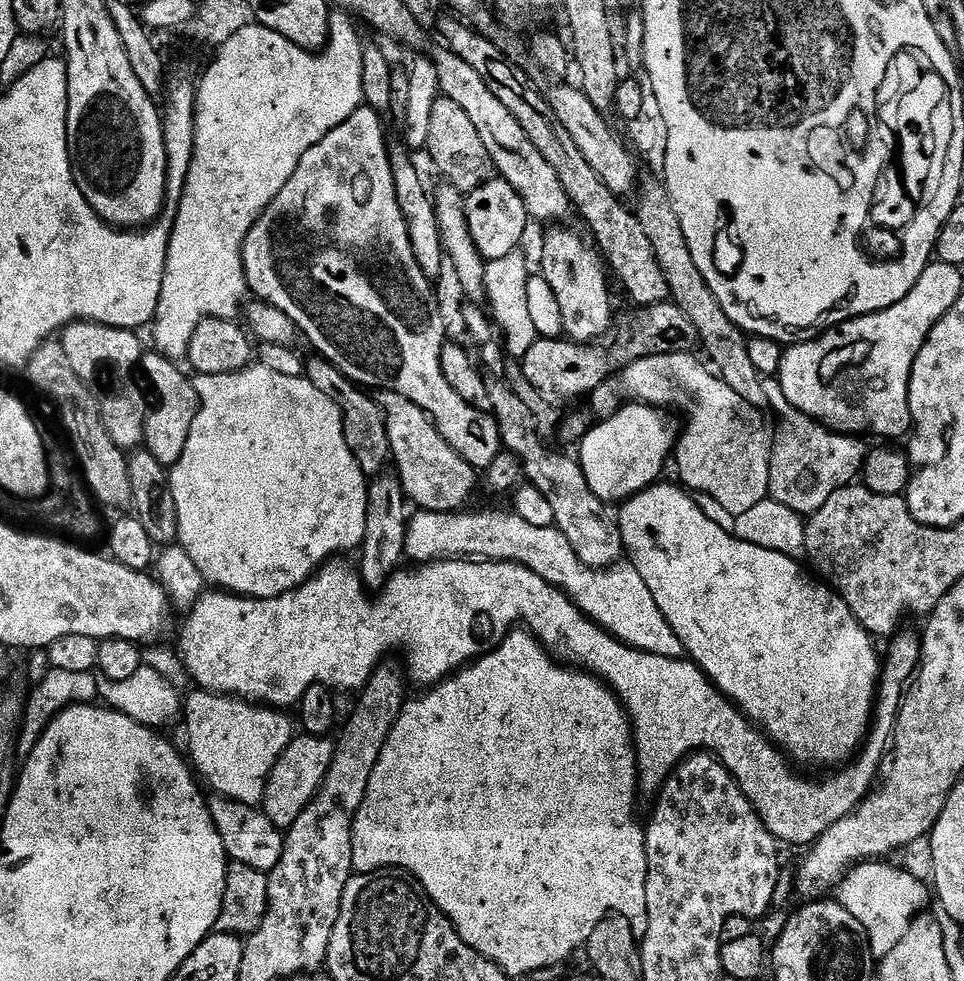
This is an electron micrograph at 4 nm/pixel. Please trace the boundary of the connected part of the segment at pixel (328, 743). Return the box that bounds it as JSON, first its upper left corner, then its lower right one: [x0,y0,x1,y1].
[262,736,335,824]

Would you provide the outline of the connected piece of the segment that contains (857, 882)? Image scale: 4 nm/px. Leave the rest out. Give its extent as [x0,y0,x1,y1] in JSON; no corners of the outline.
[838,860,932,960]

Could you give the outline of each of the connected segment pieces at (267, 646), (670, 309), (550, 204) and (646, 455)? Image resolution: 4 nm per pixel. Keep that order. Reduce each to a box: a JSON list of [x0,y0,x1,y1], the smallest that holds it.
[[178,558,886,846],[522,302,701,406],[435,50,570,221],[578,403,678,502]]

